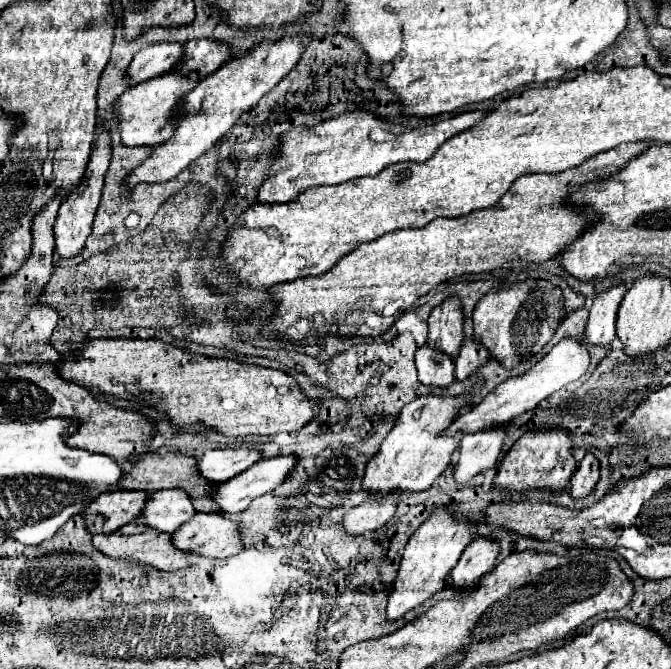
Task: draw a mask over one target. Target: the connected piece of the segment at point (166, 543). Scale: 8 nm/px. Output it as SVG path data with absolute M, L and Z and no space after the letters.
M128 523L128 525L122 525L120 529L116 529L114 533L100 533L100 535L94 535L92 537L92 543L94 547L108 555L108 557L116 557L116 559L126 559L134 565L150 565L158 571L176 571L176 569L182 569L186 567L186 559L190 557L188 553L184 551L178 551L174 545L172 545L172 537L168 533L160 533L160 531L154 531L146 525L138 525L138 523Z

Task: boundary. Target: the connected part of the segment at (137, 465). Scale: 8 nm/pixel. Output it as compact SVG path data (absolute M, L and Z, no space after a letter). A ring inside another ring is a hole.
M148 453L144 457L136 457L136 461L130 461L130 469L124 471L124 481L120 481L120 489L128 491L162 491L162 489L184 489L188 497L192 497L192 505L200 513L218 513L216 503L210 497L210 487L214 485L206 481L198 469L196 469L196 459L182 455L182 453Z

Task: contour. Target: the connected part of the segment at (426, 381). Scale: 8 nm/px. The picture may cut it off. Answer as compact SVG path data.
M428 345L416 351L416 367L418 367L418 381L422 385L432 387L448 387L454 377L454 361L448 355L430 349Z

